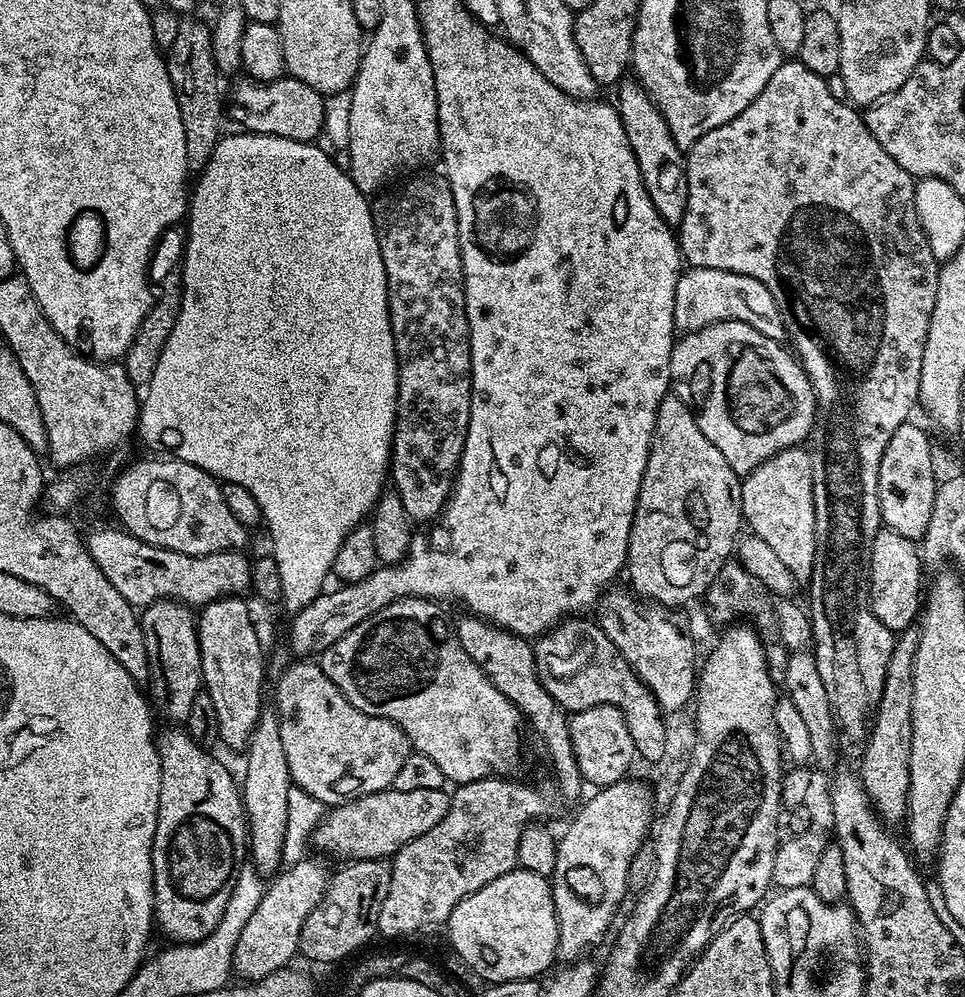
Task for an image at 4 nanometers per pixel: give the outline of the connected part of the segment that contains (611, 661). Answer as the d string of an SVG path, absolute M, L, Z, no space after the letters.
M566 618L535 641L533 652L540 681L569 714L593 706L614 706L626 718L626 728L634 740L637 755L648 764L661 763L668 748L668 734L660 704L599 623L584 619L588 618Z

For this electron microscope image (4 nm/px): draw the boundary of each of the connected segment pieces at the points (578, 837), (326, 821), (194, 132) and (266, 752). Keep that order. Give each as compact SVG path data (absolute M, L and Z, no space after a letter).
M625 778L593 791L593 796L577 810L576 818L569 822L564 837L561 835L557 839L558 858L554 862L550 883L554 894L554 910L558 918L556 954L561 961L575 962L587 953L584 952L587 948L594 947L607 934L624 896L629 895L626 873L630 871L634 854L638 854L638 846L642 846L649 839L650 829L653 827L652 810L654 811L651 787L643 779L632 779Z
M387 788L384 792L375 792L369 796L363 796L357 800L350 800L347 804L337 804L335 806L329 807L325 811L324 818L321 820L320 825L316 827L316 831L312 833L311 843L314 845L314 848L317 848L320 853L325 857L328 856L348 856L349 861L353 860L382 860L385 858L391 858L395 856L396 852L402 846L406 846L410 842L414 842L414 838L422 838L422 834L426 834L426 830L431 830L432 827L438 826L438 822L442 822L442 818L446 818L448 813L448 804L450 801L450 796L444 788L439 788L438 790L406 790L405 792L399 792L393 788Z
M181 19L174 46L166 49L166 63L170 82L174 86L174 98L178 102L178 114L182 114L182 130L186 133L186 158L192 170L202 170L214 154L214 146L220 141L220 119L226 116L226 96L220 93L222 73L216 69L212 49L212 30L200 20Z
M268 706L261 711L260 720L248 740L246 755L248 761L244 764L244 780L242 776L242 799L248 821L250 864L261 874L275 873L284 860L290 790L294 786L290 778L290 766L286 766L286 754L282 751L280 715L275 707Z

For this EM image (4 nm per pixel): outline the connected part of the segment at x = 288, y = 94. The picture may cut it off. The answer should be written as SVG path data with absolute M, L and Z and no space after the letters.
M243 78L230 92L230 116L237 120L249 132L257 132L263 136L277 136L291 140L317 139L324 130L325 97L314 86L306 86L306 82L281 78L265 84L251 78Z

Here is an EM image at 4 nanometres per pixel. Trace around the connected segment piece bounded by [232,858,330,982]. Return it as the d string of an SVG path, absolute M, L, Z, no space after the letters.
M305 858L297 864L288 864L275 877L277 880L265 887L262 902L258 902L258 910L250 914L250 922L246 922L246 926L242 928L238 946L234 948L232 970L237 977L241 976L241 981L261 980L287 969L291 965L288 963L294 958L297 959L302 926L306 918L310 918L314 906L318 906L318 902L322 902L328 892L330 871L328 872L327 866L323 864L325 861L320 860Z

